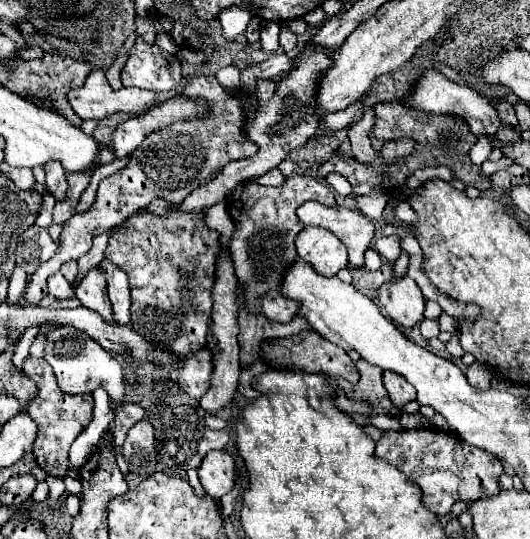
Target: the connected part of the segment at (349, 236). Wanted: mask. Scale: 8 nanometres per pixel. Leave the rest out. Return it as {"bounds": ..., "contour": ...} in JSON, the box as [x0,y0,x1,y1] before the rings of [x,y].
{"bounds":[296,201,374,267],"contour":[[[318,201],[304,203],[296,213],[304,225],[324,227],[332,231],[346,245],[348,259],[354,267],[364,265],[364,253],[374,237],[374,225],[366,215],[342,205],[326,207]]]}

